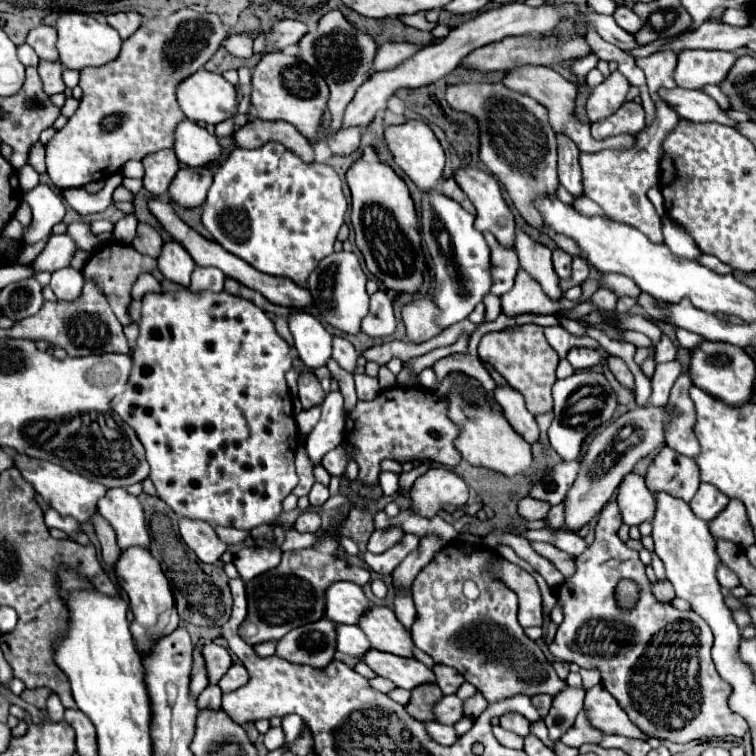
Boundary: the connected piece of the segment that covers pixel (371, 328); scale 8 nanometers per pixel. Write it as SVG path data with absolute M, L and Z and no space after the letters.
M376 291L370 297L370 311L362 319L362 331L370 337L386 337L396 329L392 299L384 291Z

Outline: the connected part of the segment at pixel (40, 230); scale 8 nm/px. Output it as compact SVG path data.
M38 185L30 193L24 193L24 201L28 201L34 215L24 239L24 245L30 245L50 235L52 227L64 219L66 207L62 203L62 195L48 185Z

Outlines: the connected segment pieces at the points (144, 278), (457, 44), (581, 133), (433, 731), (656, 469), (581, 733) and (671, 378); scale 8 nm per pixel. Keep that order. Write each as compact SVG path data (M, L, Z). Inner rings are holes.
M144 273L138 277L138 281L134 283L134 289L132 289L132 317L136 319L136 323L140 321L140 305L142 305L142 297L146 293L162 293L162 287L160 283L156 281L155 277L152 277L149 273Z
M522 1L510 3L510 5L502 5L498 9L490 9L490 11L484 11L484 13L478 13L474 19L464 21L462 25L454 27L450 31L450 35L446 39L442 39L440 43L428 45L428 47L420 49L418 53L414 53L412 57L408 57L406 61L402 61L398 67L380 71L380 73L372 75L368 81L364 81L360 85L360 89L356 91L354 99L350 101L350 105L346 107L342 129L348 129L348 127L366 129L370 125L370 121L374 119L374 115L380 109L386 109L386 101L398 89L402 89L402 87L410 87L410 89L424 87L428 83L434 83L434 81L442 79L454 67L458 67L460 61L468 53L472 53L474 49L478 49L482 45L488 45L492 41L498 41L498 39L504 39L504 37L510 37L510 35L534 35L534 37L546 35L546 33L550 33L550 31L556 29L556 25L560 23L562 17L574 17L574 15L576 15L576 5L570 5L570 3L560 5L560 7L554 7L554 5L548 5L548 7L528 7Z
M516 67L512 71L508 71L508 75L504 77L504 83L508 85L508 89L512 91L518 91L518 93L524 93L524 95L530 95L532 99L536 99L540 105L544 105L548 109L548 117L550 117L550 125L554 129L554 133L560 133L560 135L566 135L570 137L580 151L584 153L598 153L602 149L620 149L620 147L630 147L634 143L632 135L618 135L618 137L608 137L604 141L596 141L592 135L590 135L590 123L584 123L576 117L574 113L574 107L576 107L576 93L578 93L578 87L570 81L566 81L558 71L554 71L552 67Z
M424 723L424 725L430 733L430 737L434 741L438 741L440 745L454 745L460 739L460 735L450 725L442 725L442 723Z
M664 447L646 473L646 485L652 493L664 491L688 503L698 491L698 473L700 469L694 459L674 453L670 447Z
M580 711L578 717L576 717L574 727L568 729L568 733L562 737L562 743L568 745L568 747L576 747L576 749L578 749L578 747L584 745L584 743L600 745L602 737L604 737L604 733L602 733L600 729L592 727L590 721L588 721L588 717L586 717L586 713Z
M678 361L656 365L656 373L652 377L652 395L646 401L646 405L642 405L642 407L650 407L650 405L660 407L660 405L664 405L668 401L670 389L672 389L674 381L678 379L678 375L680 375L680 363Z

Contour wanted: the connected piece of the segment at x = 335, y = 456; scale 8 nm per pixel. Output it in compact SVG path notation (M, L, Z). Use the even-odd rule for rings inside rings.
M338 445L336 449L332 449L330 453L326 453L324 461L322 461L324 469L330 473L330 475L342 475L346 465L348 465L348 455L344 451L344 445Z

